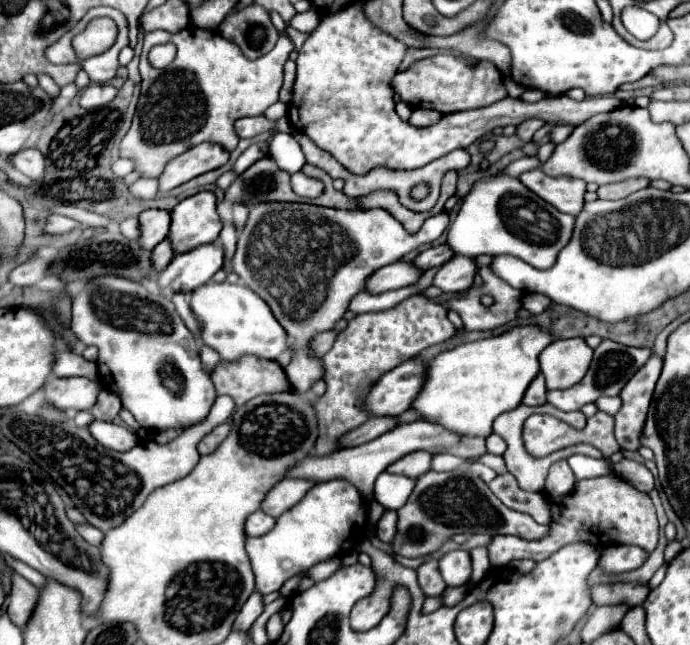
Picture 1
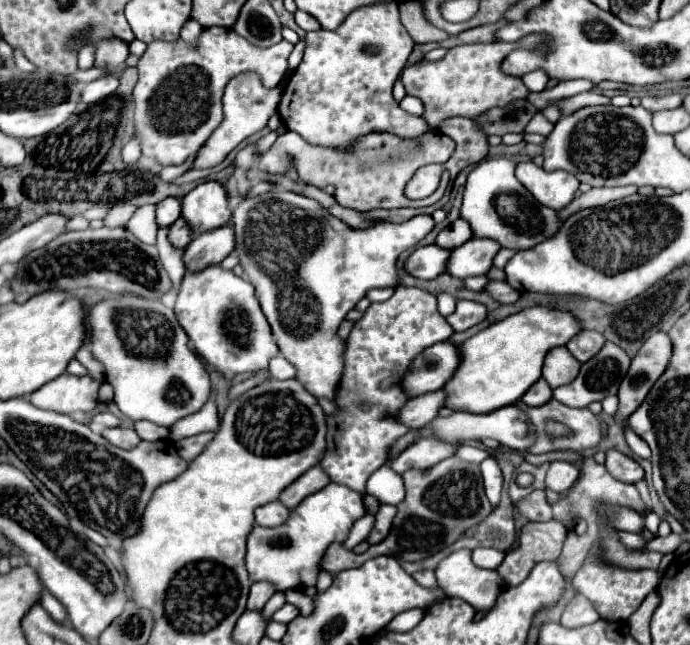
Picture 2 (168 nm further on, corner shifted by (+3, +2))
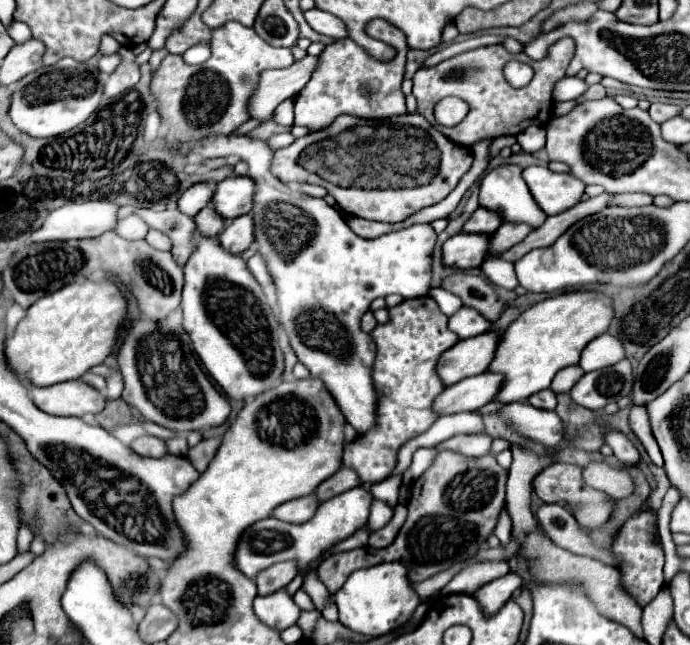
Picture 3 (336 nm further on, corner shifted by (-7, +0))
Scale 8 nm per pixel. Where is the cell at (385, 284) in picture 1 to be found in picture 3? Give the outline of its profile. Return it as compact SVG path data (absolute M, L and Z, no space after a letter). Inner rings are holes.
M460 232L442 244L442 264L458 270L478 268L484 262L486 248L488 248L488 236Z

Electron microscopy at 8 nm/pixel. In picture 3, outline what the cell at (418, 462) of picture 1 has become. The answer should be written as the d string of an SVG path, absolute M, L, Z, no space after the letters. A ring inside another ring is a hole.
M460 434L460 436L452 436L450 440L444 440L440 444L436 444L434 448L438 452L444 452L444 450L452 450L452 452L458 452L462 456L484 456L490 452L490 442L492 438L488 434L478 434L478 436L466 436L466 434Z

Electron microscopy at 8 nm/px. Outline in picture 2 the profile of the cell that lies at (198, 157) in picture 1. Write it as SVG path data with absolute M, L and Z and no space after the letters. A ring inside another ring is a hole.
M244 72L244 74L238 74L236 78L232 78L224 92L224 120L214 130L214 134L208 138L208 142L200 148L194 168L210 168L210 166L220 164L228 156L228 152L234 150L242 140L246 140L248 136L252 136L258 130L262 130L268 124L268 118L276 112L280 96L282 96L280 86L264 88L260 76L254 72Z

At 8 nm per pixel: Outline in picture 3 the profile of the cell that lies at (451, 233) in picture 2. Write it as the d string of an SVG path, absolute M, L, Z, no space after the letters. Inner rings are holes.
M478 208L478 210L470 216L470 220L464 224L462 232L466 232L466 234L486 234L486 236L490 236L490 234L494 234L494 232L498 230L500 224L502 224L502 220L500 220L494 212L486 210L486 208Z

